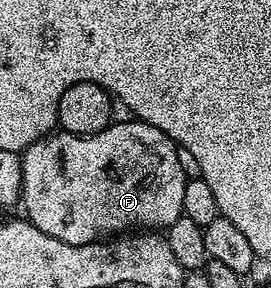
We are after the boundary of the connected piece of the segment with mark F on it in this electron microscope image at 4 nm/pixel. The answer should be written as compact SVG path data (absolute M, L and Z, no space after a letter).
M139 121L112 123L105 131L93 135L53 133L39 139L22 152L23 214L42 233L50 233L50 237L70 245L98 243L137 229L167 229L184 214L182 193L186 176L176 148L166 133Z

